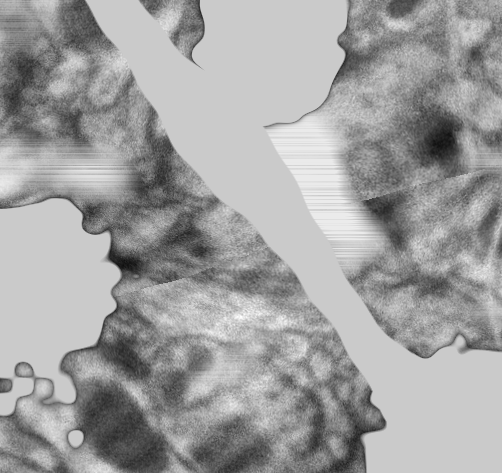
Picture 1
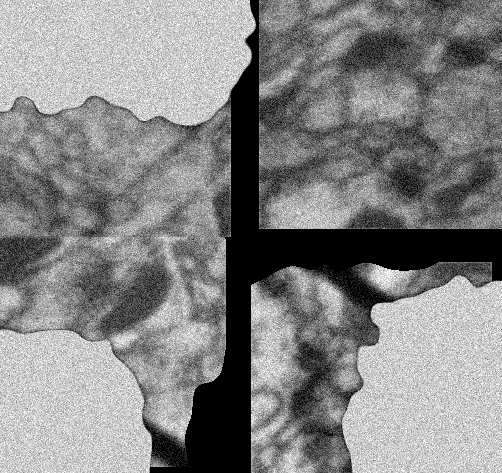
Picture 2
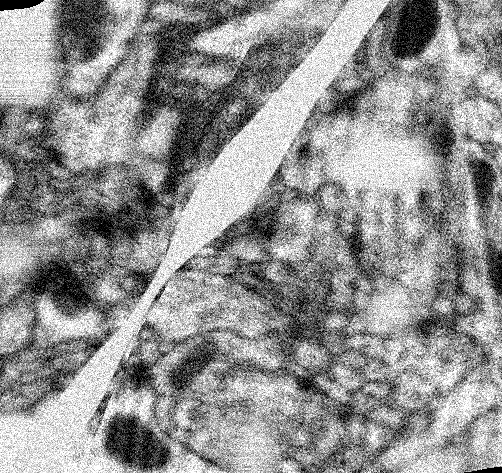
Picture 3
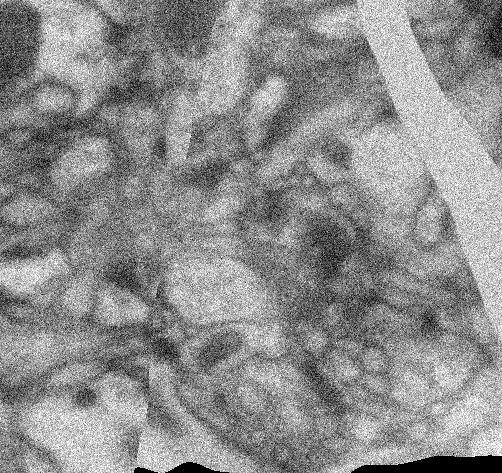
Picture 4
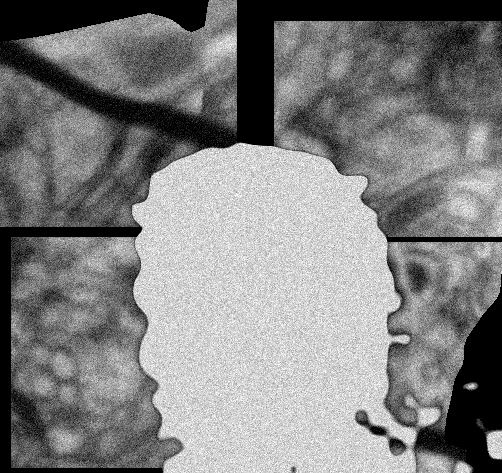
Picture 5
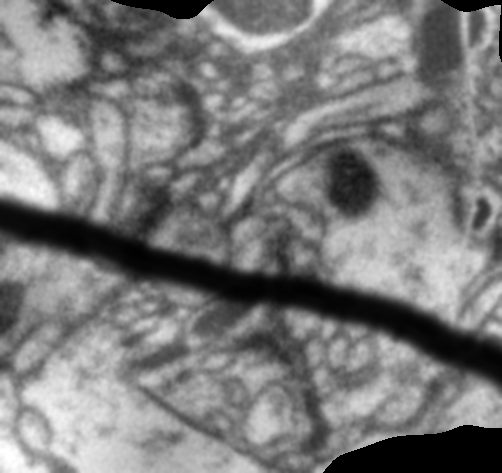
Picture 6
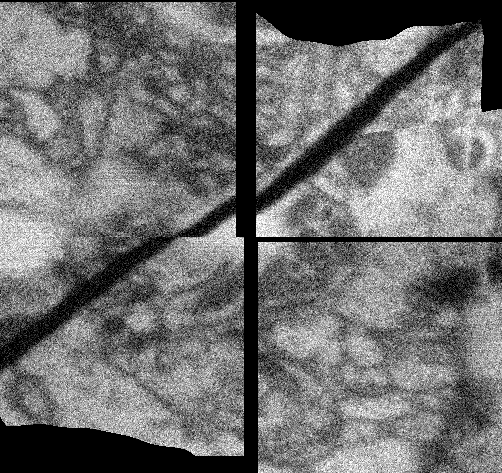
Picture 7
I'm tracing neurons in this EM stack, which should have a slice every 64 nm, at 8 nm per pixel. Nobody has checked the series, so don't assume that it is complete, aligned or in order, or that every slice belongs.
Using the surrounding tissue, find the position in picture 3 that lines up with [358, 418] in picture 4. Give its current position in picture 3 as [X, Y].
[367, 424]

